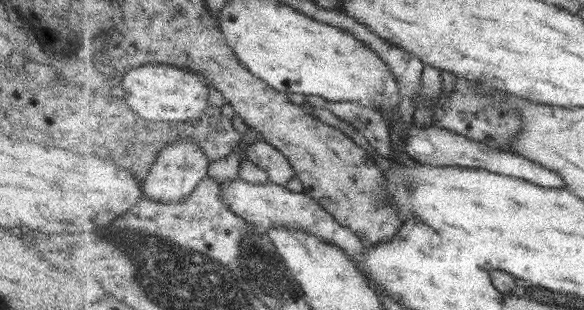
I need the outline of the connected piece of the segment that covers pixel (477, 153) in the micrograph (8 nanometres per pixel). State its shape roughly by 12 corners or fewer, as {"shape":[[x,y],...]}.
{"shape":[[433,123],[406,131],[416,163],[468,167],[545,188],[566,180],[538,163]]}

